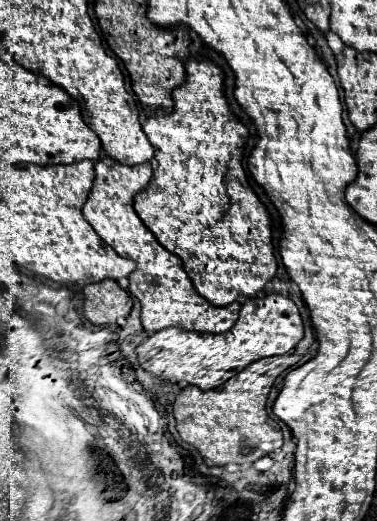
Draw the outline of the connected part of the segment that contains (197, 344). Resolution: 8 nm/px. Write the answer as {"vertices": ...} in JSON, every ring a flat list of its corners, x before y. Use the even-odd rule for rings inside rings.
{"vertices":[[271,292,245,300,245,304,241,306,239,320,225,334,165,328,137,346,137,358,143,370,159,378,167,378,173,382,185,380,187,384,199,386,201,390,211,390,227,382,231,376,235,376,239,370,243,370,255,360,275,354,287,354,297,346,301,338,303,322,295,302,289,296]]}

